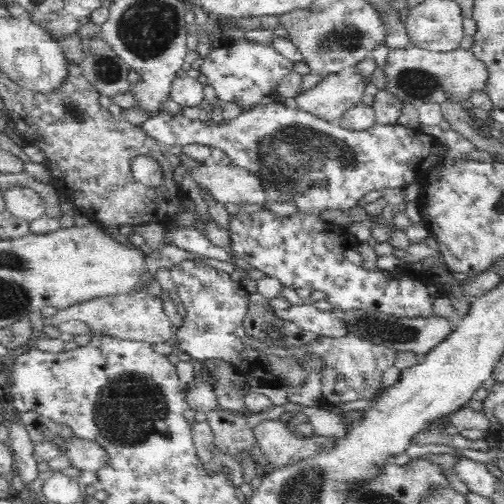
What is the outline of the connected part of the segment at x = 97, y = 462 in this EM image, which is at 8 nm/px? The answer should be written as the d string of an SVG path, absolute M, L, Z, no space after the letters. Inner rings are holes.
M70 436L64 440L64 446L71 466L80 471L97 473L106 464L106 451L96 441Z

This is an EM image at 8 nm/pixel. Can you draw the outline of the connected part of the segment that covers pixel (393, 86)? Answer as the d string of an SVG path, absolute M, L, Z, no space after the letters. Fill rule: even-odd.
M416 46L389 48L384 66L385 91L399 98L403 104L420 106L425 102L468 100L470 91L484 89L487 70L474 58L471 50L458 47L448 52L430 52Z

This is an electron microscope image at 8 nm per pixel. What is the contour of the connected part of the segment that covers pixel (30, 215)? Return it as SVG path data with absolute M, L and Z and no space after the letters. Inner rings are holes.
M10 186L1 192L5 210L16 218L36 220L44 216L44 205L40 195L28 186Z

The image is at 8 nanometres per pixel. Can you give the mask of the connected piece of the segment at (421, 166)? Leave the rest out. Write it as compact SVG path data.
M266 101L244 110L240 115L221 122L204 123L199 119L188 119L183 114L160 111L141 124L146 134L169 148L180 144L190 147L218 147L231 158L231 163L250 171L260 180L268 202L292 202L297 212L319 216L326 210L350 210L356 208L364 194L386 188L406 188L410 184L424 185L428 174L440 166L450 154L450 146L435 136L422 133L401 124L375 123L366 130L347 129L330 122L293 104L287 105Z

